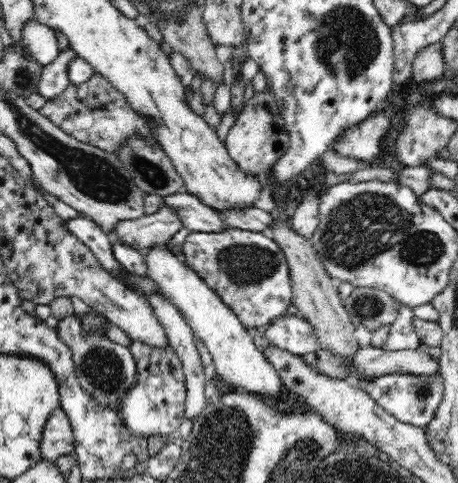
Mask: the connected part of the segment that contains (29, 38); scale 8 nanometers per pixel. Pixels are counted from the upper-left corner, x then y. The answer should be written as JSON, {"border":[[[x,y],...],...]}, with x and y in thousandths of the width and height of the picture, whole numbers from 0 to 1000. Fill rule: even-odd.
{"border":[[[63,43],[50,56],[50,106],[85,135],[103,137],[131,114],[120,81],[120,64],[83,43]]]}

